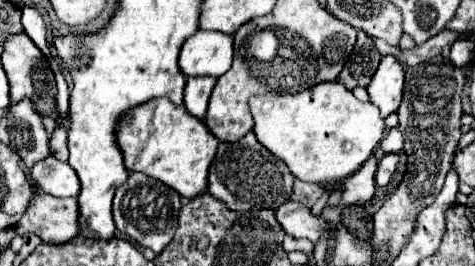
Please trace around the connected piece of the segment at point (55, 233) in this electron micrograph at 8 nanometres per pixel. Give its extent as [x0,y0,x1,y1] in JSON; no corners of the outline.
[18,190,78,242]

